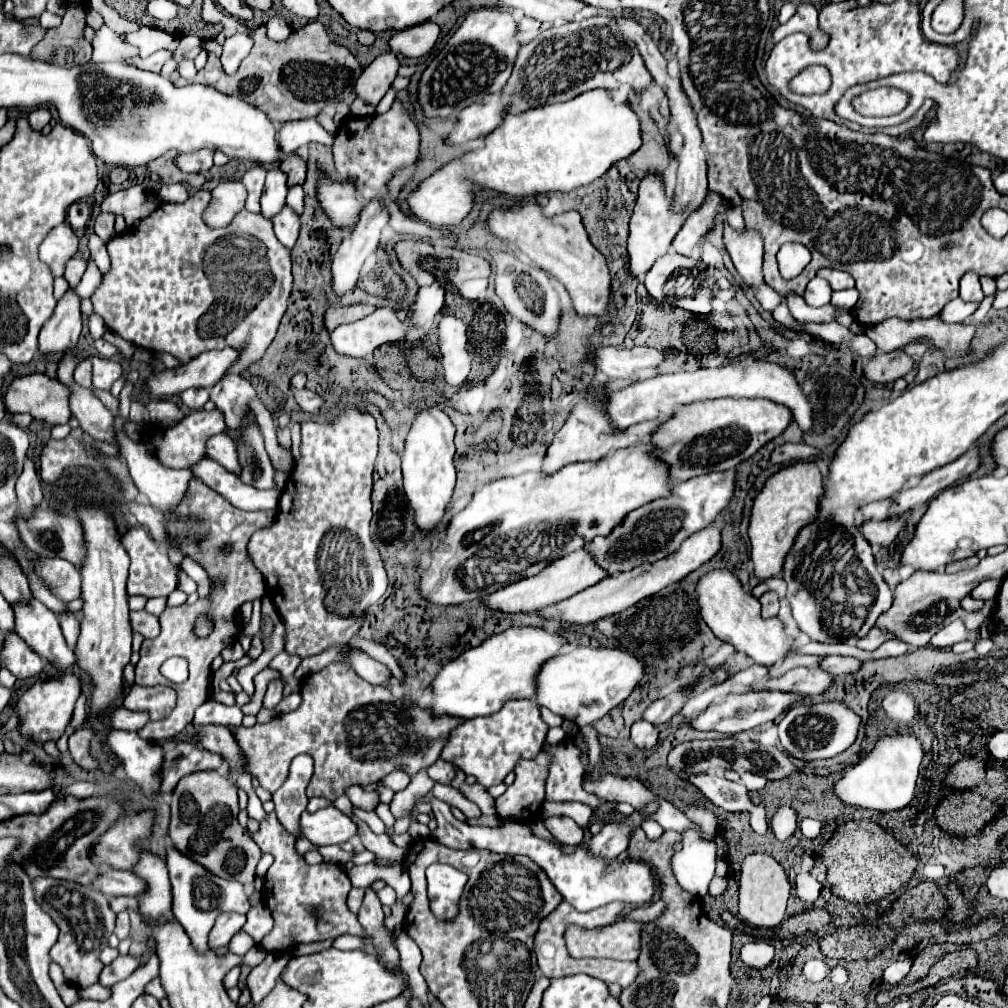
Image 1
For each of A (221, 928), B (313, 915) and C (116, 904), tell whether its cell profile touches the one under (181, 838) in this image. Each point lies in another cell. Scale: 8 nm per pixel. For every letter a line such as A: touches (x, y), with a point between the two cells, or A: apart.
A: apart
B: touches (255, 842)
C: apart

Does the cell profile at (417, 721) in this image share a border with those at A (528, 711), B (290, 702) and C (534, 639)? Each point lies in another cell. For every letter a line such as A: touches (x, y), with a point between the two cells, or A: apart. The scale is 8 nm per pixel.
A: touches (447, 738)
B: touches (296, 708)
C: touches (443, 715)

